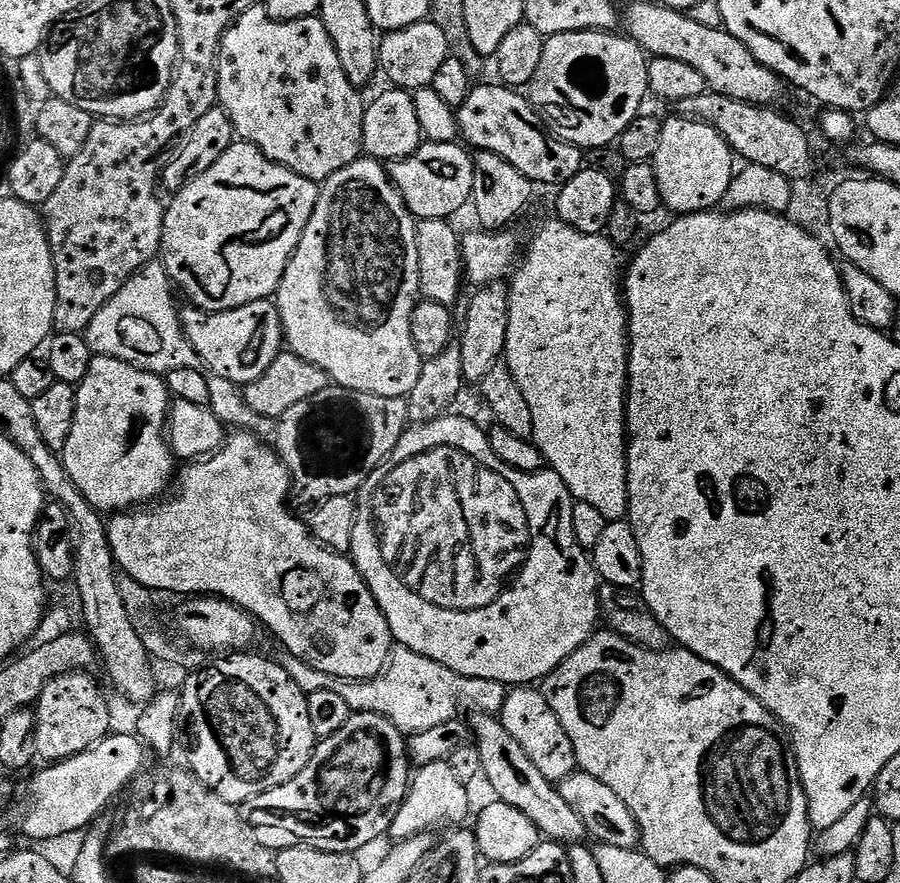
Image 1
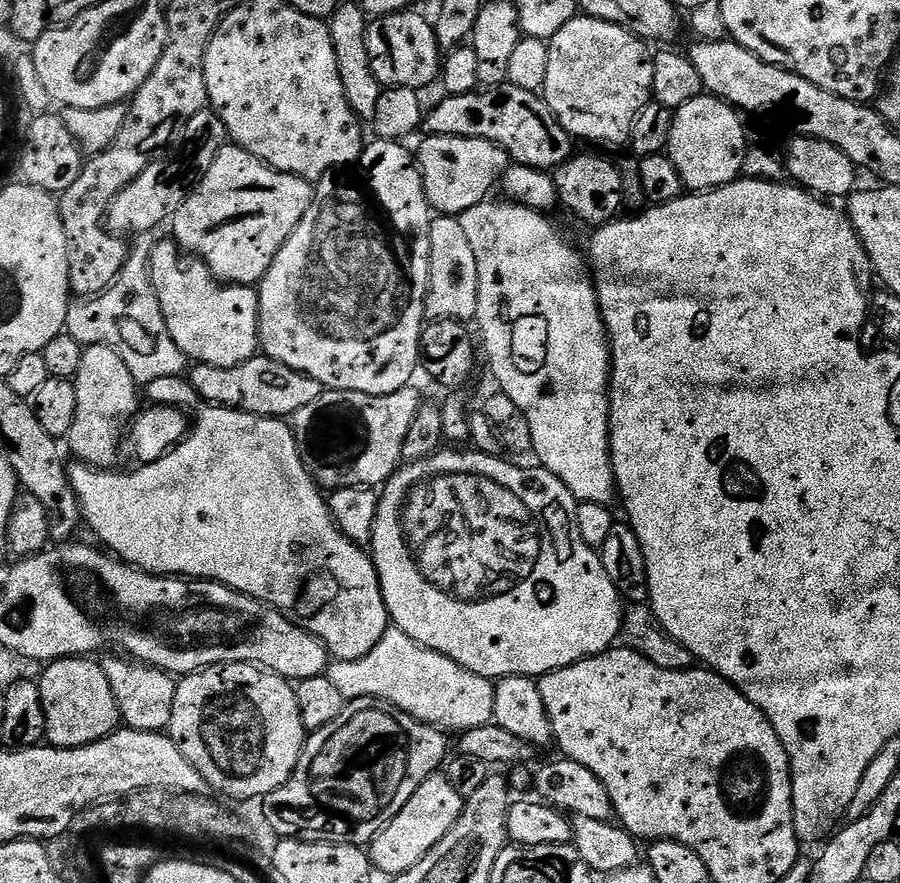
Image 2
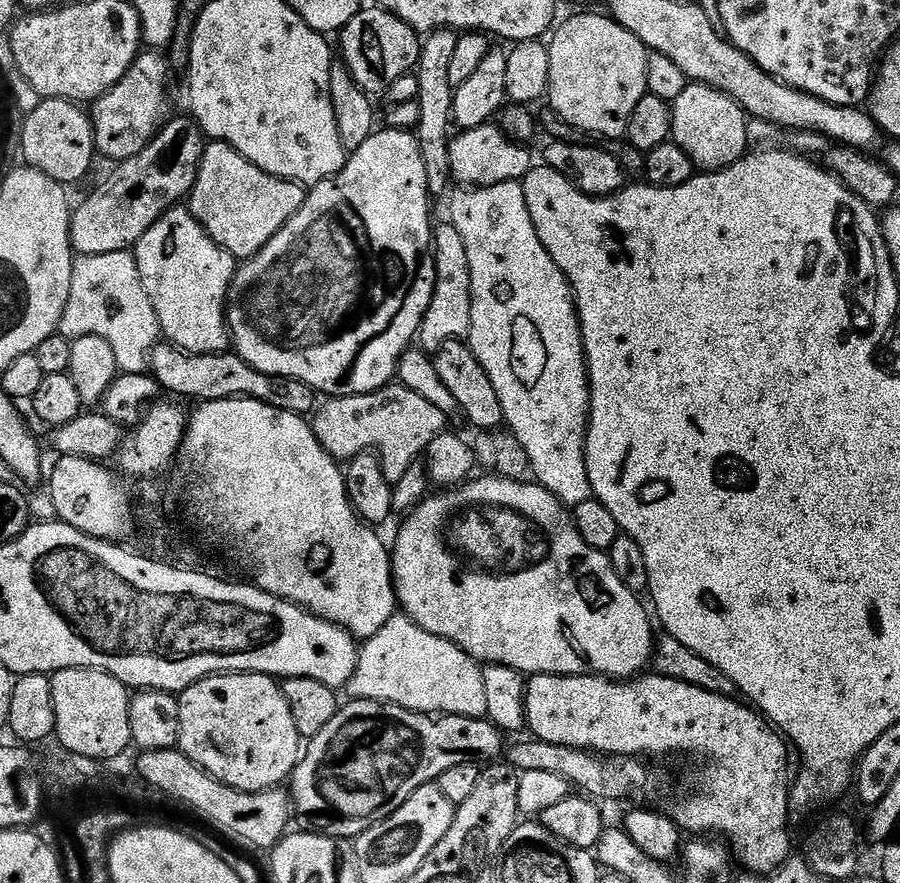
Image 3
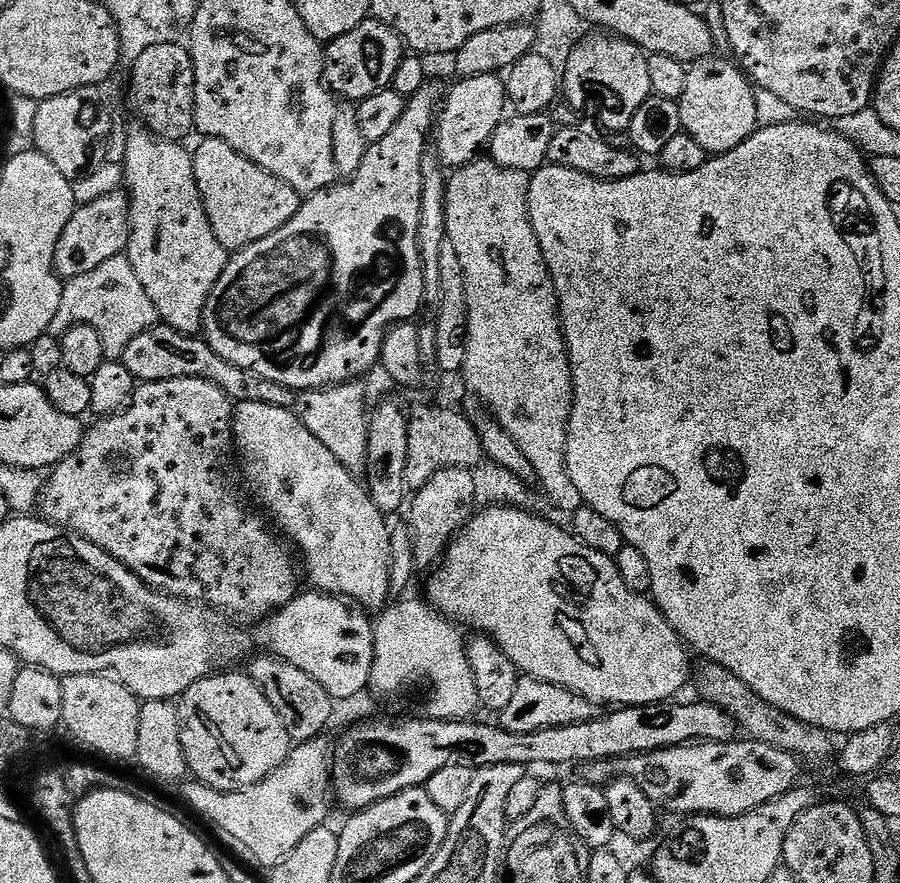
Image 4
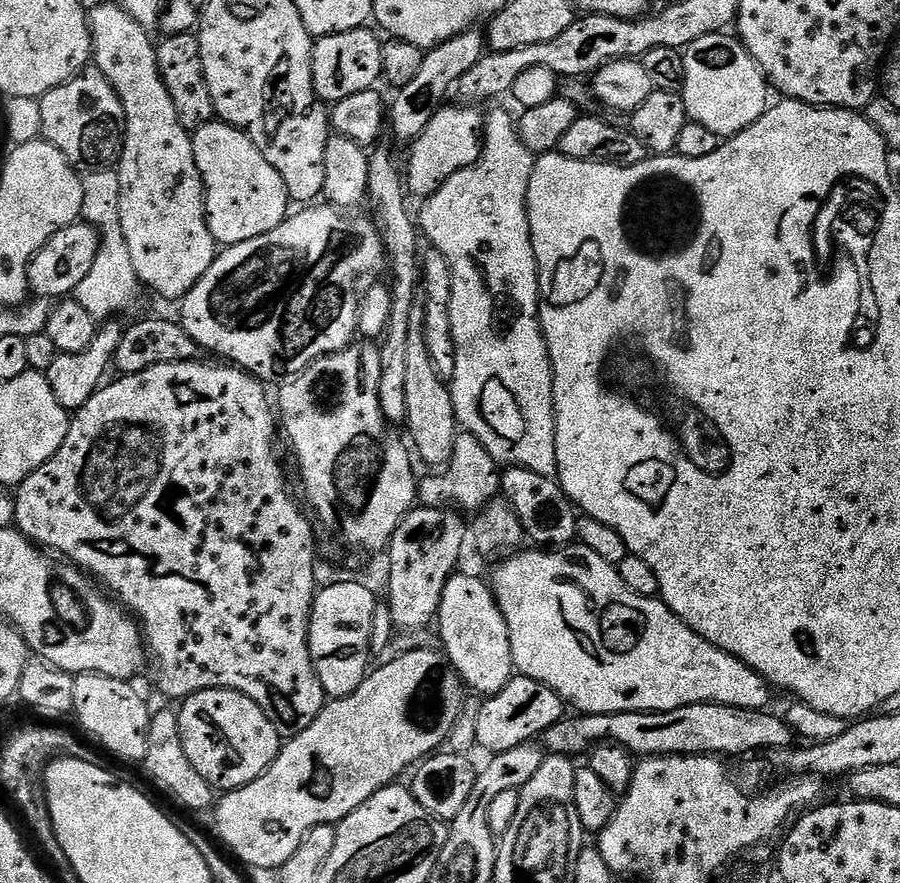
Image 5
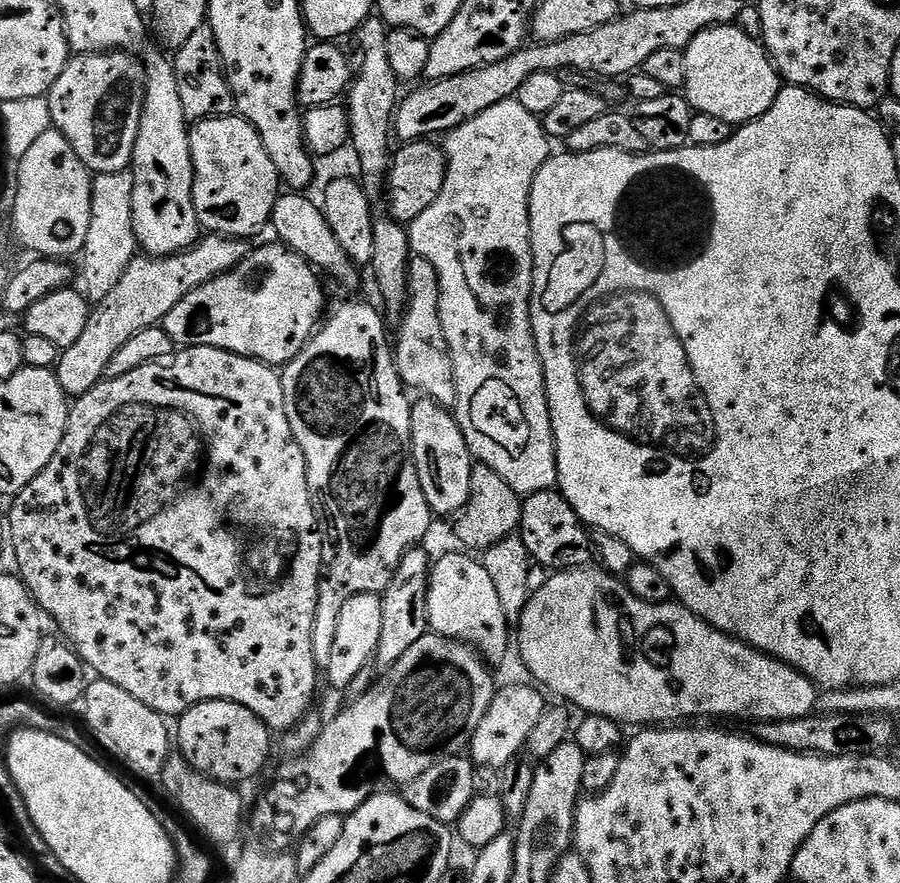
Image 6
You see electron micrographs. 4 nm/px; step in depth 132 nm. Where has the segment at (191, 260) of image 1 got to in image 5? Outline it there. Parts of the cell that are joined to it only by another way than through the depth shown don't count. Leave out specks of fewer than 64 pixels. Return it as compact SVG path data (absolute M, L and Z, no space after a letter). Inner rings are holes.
M213 122L202 126L191 133L194 146L194 162L198 162L198 174L202 174L204 183L204 201L208 215L208 229L217 245L227 246L238 242L250 242L250 238L258 238L262 234L270 234L282 221L290 215L290 201L286 182L282 182L282 174L266 162L262 150L254 146L247 132L223 122Z

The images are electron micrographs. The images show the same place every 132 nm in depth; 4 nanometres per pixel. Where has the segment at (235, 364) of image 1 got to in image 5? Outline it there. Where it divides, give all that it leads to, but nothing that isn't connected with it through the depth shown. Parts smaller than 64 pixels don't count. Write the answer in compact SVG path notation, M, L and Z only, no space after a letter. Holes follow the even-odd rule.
M113 2L100 4L96 9L91 9L88 25L92 27L92 60L94 61L95 71L104 76L106 82L110 82L110 86L114 90L114 94L118 94L118 98L122 102L122 110L126 114L124 149L120 155L120 163L118 165L120 174L120 198L118 201L120 220L118 220L118 226L126 238L126 246L130 246L130 259L134 262L134 270L138 274L141 285L147 291L149 288L150 291L157 292L158 295L165 296L168 300L179 301L210 270L210 266L216 261L218 255L216 239L212 237L208 229L208 215L206 214L206 202L204 201L204 183L202 182L202 174L198 174L198 162L194 162L192 138L190 133L180 125L178 110L174 106L174 98L170 98L170 90L166 90L166 82L158 70L158 58L156 57L157 45L154 43L154 40L152 44L151 38L148 37L151 36L149 29L143 28L126 10L120 9Z

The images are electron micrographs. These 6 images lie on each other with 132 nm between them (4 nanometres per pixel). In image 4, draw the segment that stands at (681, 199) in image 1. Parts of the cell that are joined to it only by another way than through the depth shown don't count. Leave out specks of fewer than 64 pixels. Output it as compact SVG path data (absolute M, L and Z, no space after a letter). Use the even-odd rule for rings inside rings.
M717 54L705 56L688 68L686 90L680 95L682 131L712 156L721 156L746 142L756 131L754 85L731 59Z

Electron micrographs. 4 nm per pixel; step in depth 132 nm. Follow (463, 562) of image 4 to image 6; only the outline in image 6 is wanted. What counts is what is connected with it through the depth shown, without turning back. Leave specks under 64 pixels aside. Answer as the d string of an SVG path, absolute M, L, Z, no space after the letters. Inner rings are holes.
M589 566L587 568L566 568L556 570L549 575L547 582L531 593L528 597L528 604L524 612L520 615L518 625L520 639L518 645L522 658L526 660L533 677L549 693L557 692L569 705L577 704L581 708L581 713L593 716L605 716L615 720L621 726L627 724L640 724L636 726L668 726L673 722L688 722L691 716L737 716L740 720L752 720L751 722L763 722L766 720L793 720L803 716L811 716L817 711L816 700L818 695L817 685L808 676L792 668L782 660L769 656L766 652L759 652L752 648L743 640L737 640L735 636L729 636L726 632L719 632L712 624L707 624L700 616L695 616L693 612L684 607L679 602L669 602L666 604L651 604L642 602L631 592L627 583L623 579L617 578L610 572L605 572L603 567Z

